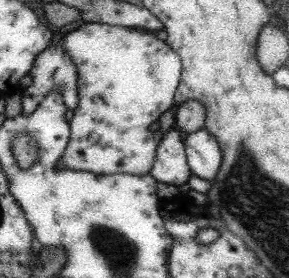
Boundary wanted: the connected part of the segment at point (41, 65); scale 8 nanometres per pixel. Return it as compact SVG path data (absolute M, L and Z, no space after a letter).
M59 33L57 44L50 44L36 55L28 75L32 77L31 85L19 89L21 114L29 115L46 95L58 91L64 106L75 109L78 102L76 71L69 56L63 49L65 34Z

